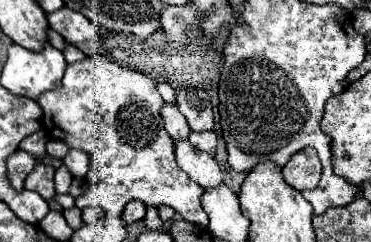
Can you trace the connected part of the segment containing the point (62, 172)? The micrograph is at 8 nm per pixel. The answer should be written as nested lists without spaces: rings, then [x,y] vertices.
[[[60,166],[60,168],[56,170],[54,182],[56,182],[56,192],[58,192],[58,194],[68,194],[70,184],[72,184],[72,176],[70,176],[70,172],[68,172],[66,166]]]

